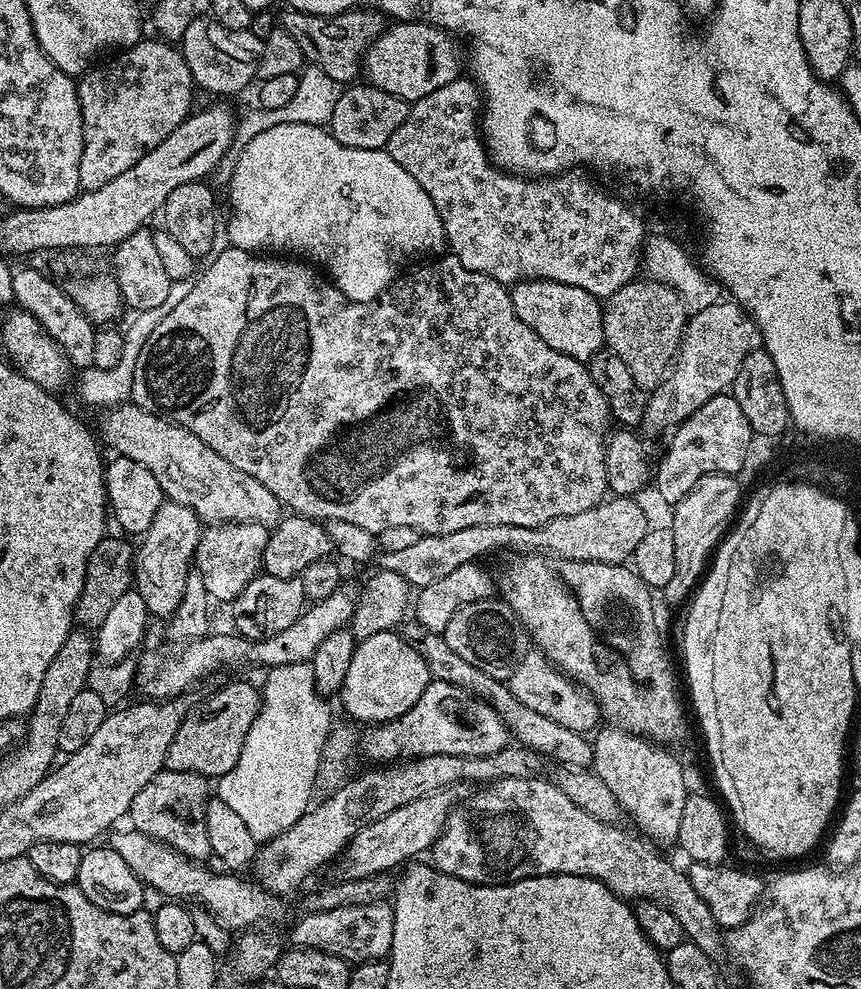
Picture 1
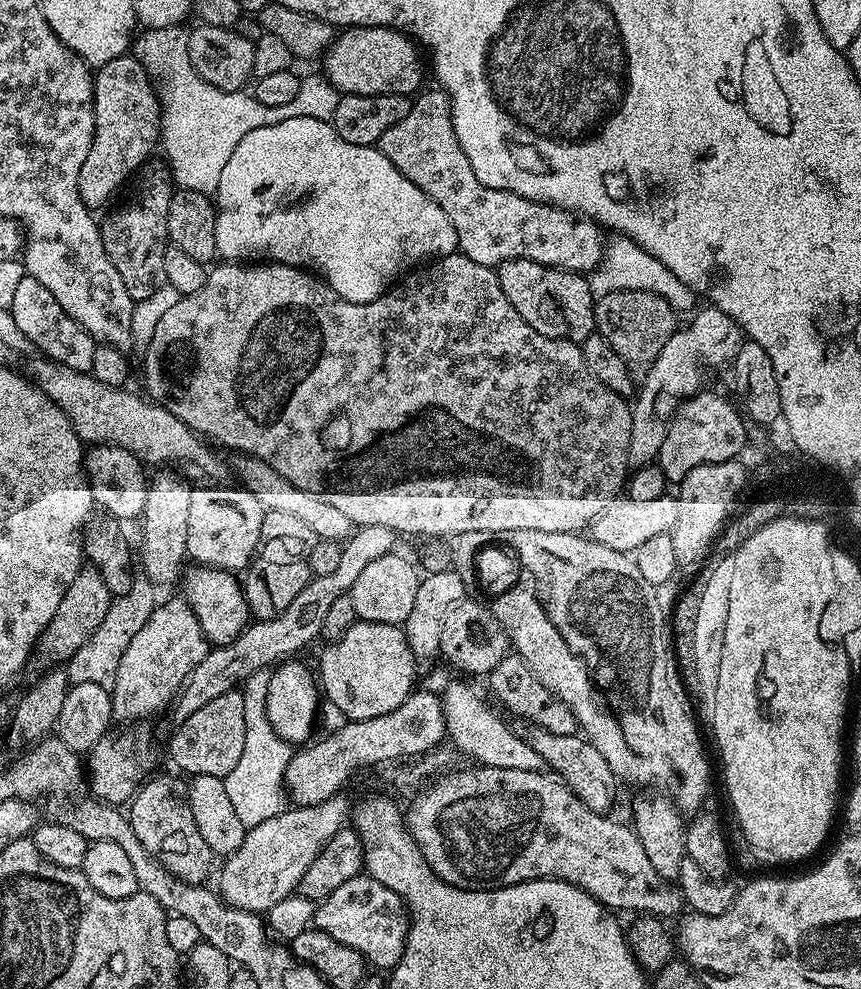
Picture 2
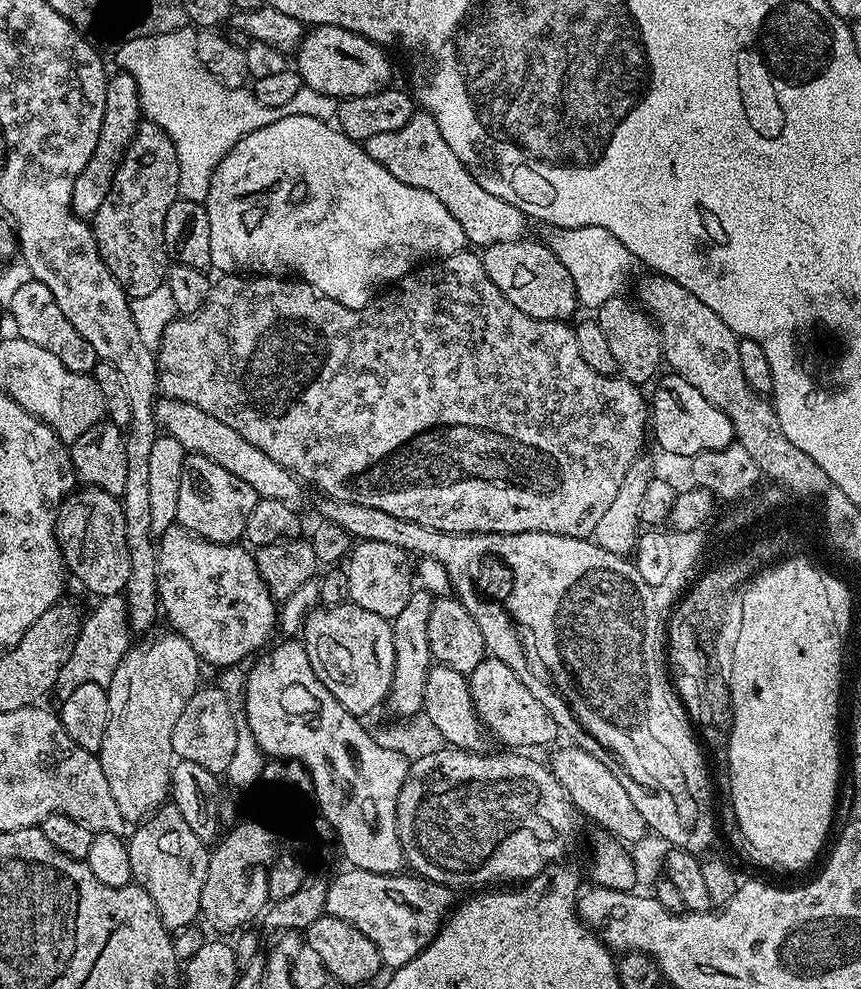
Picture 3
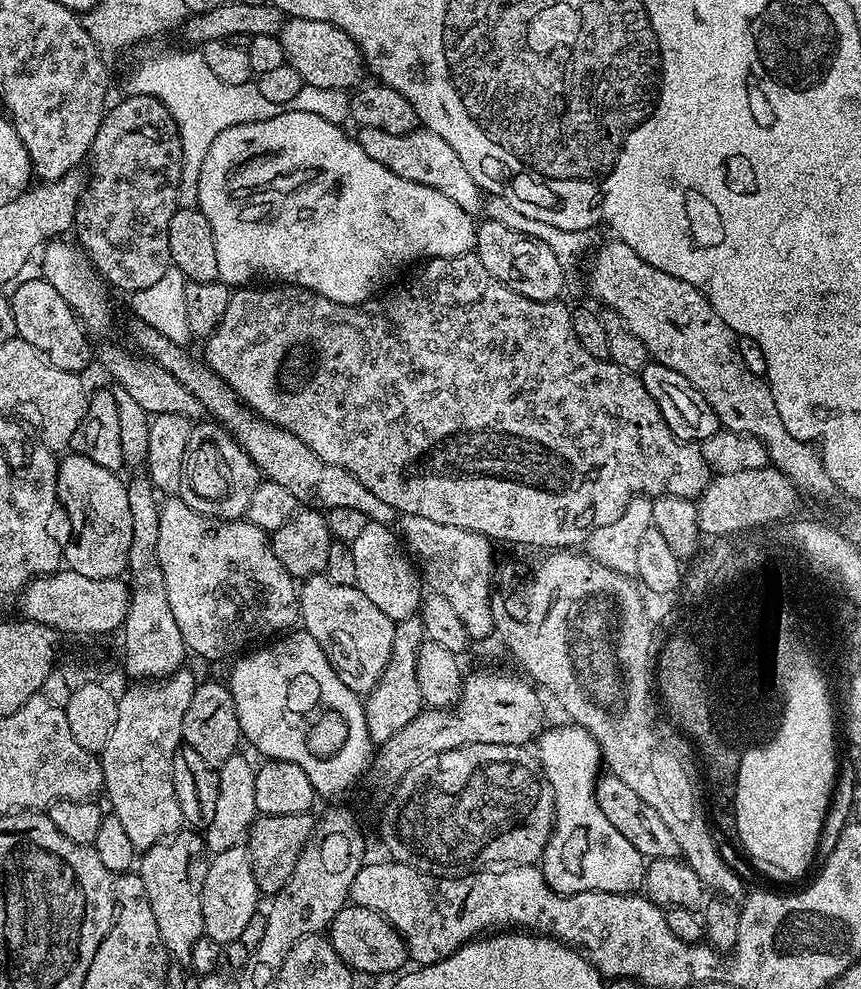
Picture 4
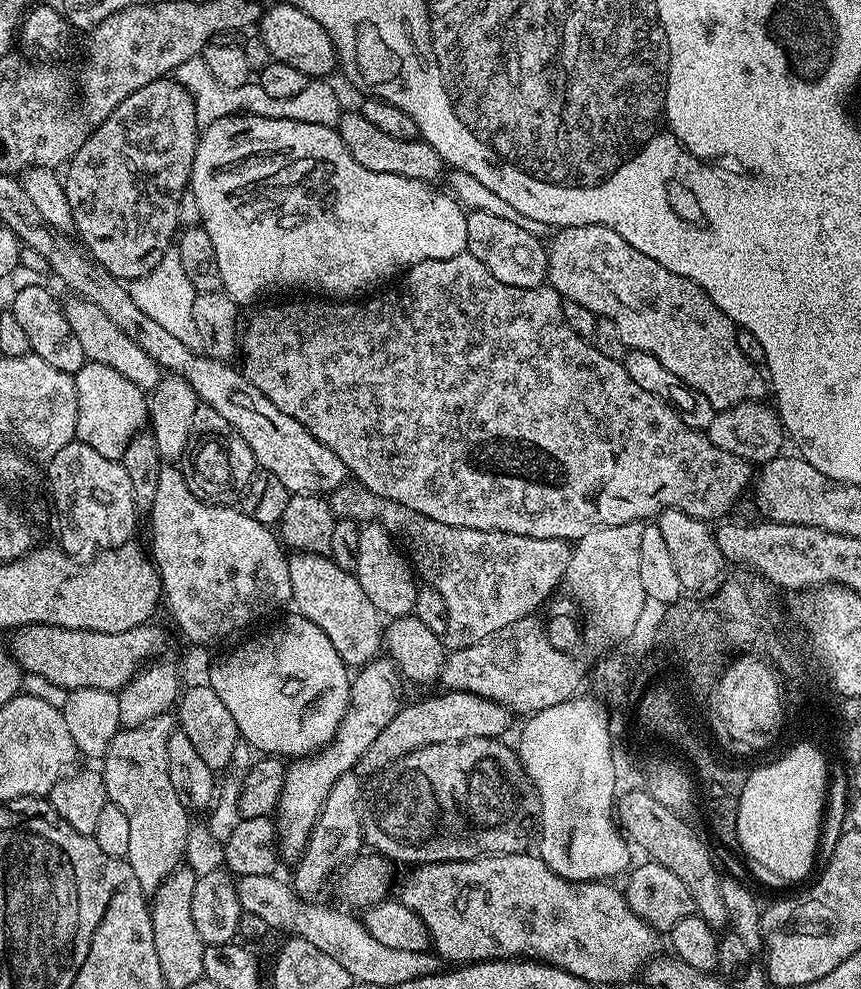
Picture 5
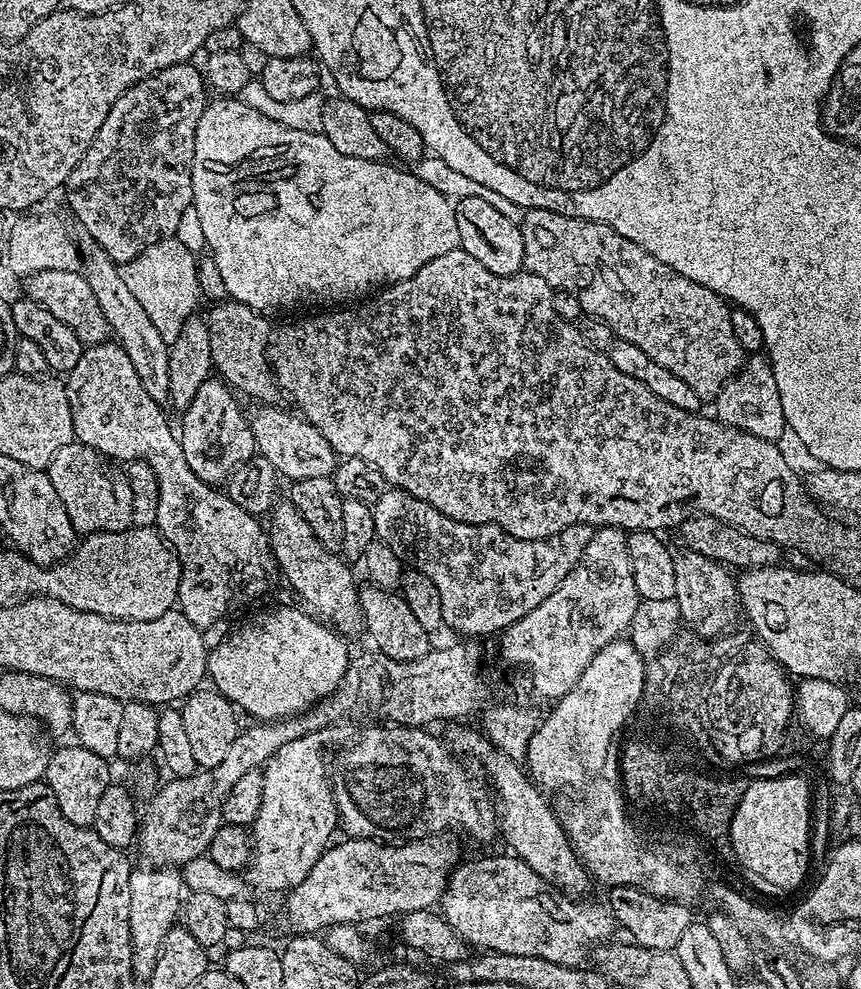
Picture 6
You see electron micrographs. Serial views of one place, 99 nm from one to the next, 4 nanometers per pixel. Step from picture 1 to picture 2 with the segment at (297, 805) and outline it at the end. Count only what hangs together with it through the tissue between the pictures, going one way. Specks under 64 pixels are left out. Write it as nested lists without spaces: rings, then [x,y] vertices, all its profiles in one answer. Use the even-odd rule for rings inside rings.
[[[263,668],[250,674],[250,678],[242,685],[246,706],[246,746],[242,746],[242,758],[238,758],[238,766],[234,766],[234,770],[223,777],[226,794],[245,829],[258,826],[258,822],[266,822],[268,818],[286,811],[284,775],[292,761],[294,748],[278,735],[274,726],[270,726],[270,718],[266,714],[271,677],[272,672]]]

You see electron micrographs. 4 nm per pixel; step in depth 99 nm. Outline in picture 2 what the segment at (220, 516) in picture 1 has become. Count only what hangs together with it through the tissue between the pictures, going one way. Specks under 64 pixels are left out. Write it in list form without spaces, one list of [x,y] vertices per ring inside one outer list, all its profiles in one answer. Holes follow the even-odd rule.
[[[40,358],[40,361],[37,362],[34,383],[68,415],[68,421],[72,423],[74,430],[79,434],[85,445],[117,444],[122,446],[122,450],[130,450],[145,465],[164,464],[160,466],[171,466],[173,469],[180,468],[176,469],[179,475],[189,481],[196,480],[192,482],[216,482],[219,481],[216,479],[224,472],[219,458],[211,452],[213,449],[197,433],[186,427],[178,418],[174,418],[174,414],[170,414],[170,410],[166,410],[160,404],[149,402],[143,395],[140,395],[140,397],[135,396],[132,392],[124,392],[123,387],[111,388],[102,382],[98,382],[89,373],[70,370],[61,364],[53,364],[47,358]]]

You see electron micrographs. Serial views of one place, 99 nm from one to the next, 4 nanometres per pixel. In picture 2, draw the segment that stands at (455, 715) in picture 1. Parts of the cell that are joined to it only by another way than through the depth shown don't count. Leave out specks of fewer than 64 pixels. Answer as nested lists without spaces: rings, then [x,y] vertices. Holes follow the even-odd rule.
[[[413,691],[406,702],[402,702],[398,710],[390,710],[390,714],[348,720],[345,728],[330,733],[325,740],[317,739],[295,751],[284,775],[287,799],[295,807],[313,808],[326,802],[326,798],[337,795],[343,789],[340,787],[359,768],[372,768],[375,764],[388,764],[391,760],[404,762],[439,749],[443,745],[440,743],[446,740],[444,706],[437,693],[435,696],[432,692],[420,691]]]

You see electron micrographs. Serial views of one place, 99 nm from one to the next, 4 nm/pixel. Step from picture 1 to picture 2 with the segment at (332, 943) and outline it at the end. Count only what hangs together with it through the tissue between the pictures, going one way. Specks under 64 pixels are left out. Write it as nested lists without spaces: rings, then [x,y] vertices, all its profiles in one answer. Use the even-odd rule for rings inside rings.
[[[367,874],[350,878],[350,882],[342,882],[334,894],[317,903],[312,919],[312,924],[330,934],[330,938],[358,950],[371,967],[373,964],[385,970],[395,968],[402,958],[408,941],[409,923],[410,913],[404,897]]]

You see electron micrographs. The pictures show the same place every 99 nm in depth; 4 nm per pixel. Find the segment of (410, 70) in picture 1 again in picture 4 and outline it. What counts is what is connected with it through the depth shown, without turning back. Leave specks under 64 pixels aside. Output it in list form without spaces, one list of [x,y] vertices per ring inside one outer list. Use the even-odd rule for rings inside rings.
[[[288,18],[285,19],[278,35],[286,63],[294,70],[298,70],[306,84],[352,90],[361,83],[360,75],[365,75],[366,72],[364,56],[358,50],[354,38],[338,30],[338,26],[310,18]]]

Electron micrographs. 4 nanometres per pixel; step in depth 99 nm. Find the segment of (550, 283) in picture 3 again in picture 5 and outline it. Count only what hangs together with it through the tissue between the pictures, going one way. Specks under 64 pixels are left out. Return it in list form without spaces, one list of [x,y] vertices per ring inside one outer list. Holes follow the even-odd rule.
[[[485,212],[467,213],[466,242],[467,252],[498,282],[506,286],[518,286],[519,288],[538,288],[545,283],[548,274],[548,250],[545,241],[539,236],[530,234],[530,230],[521,230],[514,226],[514,222],[506,222],[506,218],[498,218],[498,214],[486,214]]]

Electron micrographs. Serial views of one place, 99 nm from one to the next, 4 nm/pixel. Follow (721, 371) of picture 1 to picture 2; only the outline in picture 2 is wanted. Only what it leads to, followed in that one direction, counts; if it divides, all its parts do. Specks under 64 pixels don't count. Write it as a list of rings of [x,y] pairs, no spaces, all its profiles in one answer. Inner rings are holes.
[[[704,306],[704,309],[702,308],[690,318],[693,319],[685,327],[683,325],[680,329],[677,329],[669,342],[666,342],[666,345],[663,346],[662,352],[658,354],[654,365],[641,379],[640,384],[642,386],[640,388],[639,385],[631,405],[630,446],[627,450],[627,456],[628,465],[633,469],[643,467],[645,464],[651,464],[659,457],[662,442],[668,436],[668,423],[671,420],[672,413],[679,407],[681,400],[696,395],[703,387],[704,364],[727,365],[738,354],[742,343],[740,327],[729,316],[722,314],[722,310],[718,310],[714,306]]]

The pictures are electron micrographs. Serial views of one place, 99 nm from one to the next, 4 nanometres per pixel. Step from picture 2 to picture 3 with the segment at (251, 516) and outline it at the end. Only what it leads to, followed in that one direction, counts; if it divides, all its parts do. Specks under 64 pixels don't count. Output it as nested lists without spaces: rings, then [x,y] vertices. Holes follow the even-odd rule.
[[[188,454],[184,458],[184,473],[180,479],[176,524],[206,540],[235,544],[244,536],[246,522],[250,522],[250,514],[254,514],[257,499],[250,482],[244,482],[206,456]]]

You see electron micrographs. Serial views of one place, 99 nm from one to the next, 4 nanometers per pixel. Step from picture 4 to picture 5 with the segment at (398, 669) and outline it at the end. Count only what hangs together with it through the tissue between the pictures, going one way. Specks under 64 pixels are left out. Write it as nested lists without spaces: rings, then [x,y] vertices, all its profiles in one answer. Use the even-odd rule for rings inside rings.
[[[387,654],[377,655],[375,660],[368,661],[351,677],[352,693],[348,703],[348,713],[336,731],[336,738],[328,743],[327,748],[293,759],[284,769],[284,785],[280,795],[280,805],[276,807],[274,819],[278,833],[278,852],[289,862],[300,859],[304,853],[306,842],[314,830],[314,822],[322,810],[322,802],[326,802],[326,794],[334,786],[336,779],[343,772],[351,772],[356,763],[374,746],[374,738],[386,730],[386,725],[398,714],[402,706],[400,688],[402,677],[396,663]]]

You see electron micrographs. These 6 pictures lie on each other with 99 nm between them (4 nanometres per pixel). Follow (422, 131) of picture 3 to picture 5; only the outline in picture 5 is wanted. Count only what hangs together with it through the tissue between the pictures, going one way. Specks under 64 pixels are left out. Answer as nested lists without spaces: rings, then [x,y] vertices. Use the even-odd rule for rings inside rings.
[[[358,110],[345,111],[341,115],[338,131],[342,142],[346,142],[346,150],[354,157],[354,162],[366,166],[366,170],[378,170],[378,174],[398,174],[402,178],[414,178],[425,182],[436,182],[446,172],[444,160],[430,145],[419,138],[403,140],[386,134],[386,130],[378,130]]]

